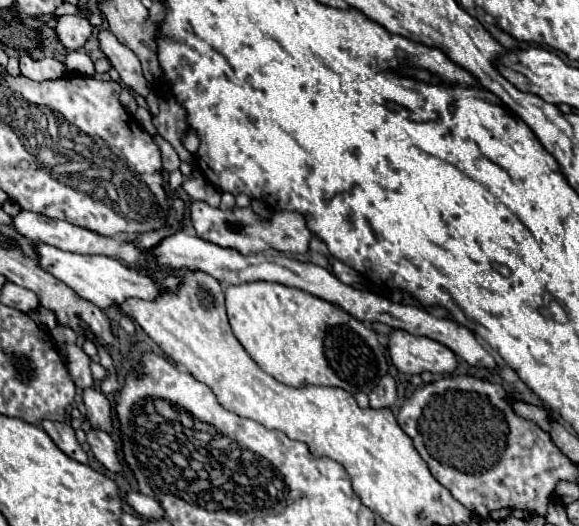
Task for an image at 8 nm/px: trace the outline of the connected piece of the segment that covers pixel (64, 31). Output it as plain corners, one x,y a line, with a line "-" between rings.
61,16
57,22
57,38
67,50
79,50
91,36
91,24
81,16

